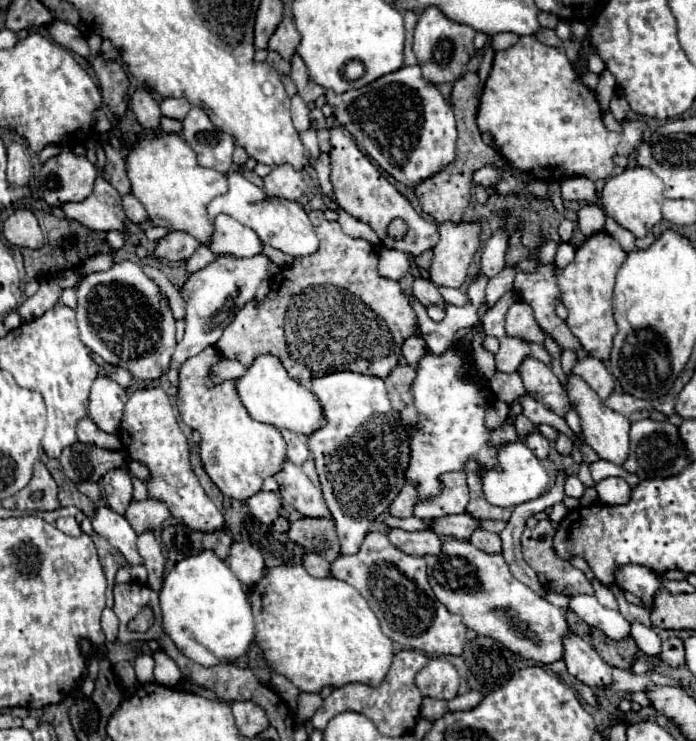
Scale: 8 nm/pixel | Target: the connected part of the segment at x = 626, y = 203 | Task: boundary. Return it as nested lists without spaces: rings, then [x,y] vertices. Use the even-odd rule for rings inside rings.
[[[633,167],[625,169],[621,175],[609,177],[609,181],[603,187],[601,193],[601,203],[603,209],[627,231],[631,231],[635,237],[645,237],[653,225],[657,225],[663,215],[661,215],[661,205],[665,201],[663,197],[665,185],[663,181],[647,167]]]

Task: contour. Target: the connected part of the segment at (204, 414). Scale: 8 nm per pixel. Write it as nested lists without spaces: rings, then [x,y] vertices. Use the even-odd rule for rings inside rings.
[[[205,347],[199,355],[187,359],[181,365],[177,409],[181,413],[181,419],[191,429],[197,429],[201,433],[199,455],[211,481],[221,489],[223,495],[245,501],[261,491],[265,477],[275,475],[283,467],[287,447],[277,427],[251,419],[237,395],[237,381],[231,379],[219,385],[209,385],[211,367],[219,363],[219,359],[223,357],[215,347]]]

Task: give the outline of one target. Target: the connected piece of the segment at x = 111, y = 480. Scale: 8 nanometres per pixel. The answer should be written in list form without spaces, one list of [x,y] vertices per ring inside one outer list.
[[[125,469],[109,471],[107,475],[103,475],[103,479],[99,479],[99,489],[107,505],[123,515],[133,497],[133,483],[129,473]]]

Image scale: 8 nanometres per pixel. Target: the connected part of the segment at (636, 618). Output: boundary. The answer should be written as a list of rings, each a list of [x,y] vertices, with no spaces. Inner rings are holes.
[[[611,585],[615,597],[617,597],[617,603],[619,603],[619,613],[631,621],[631,623],[641,623],[645,627],[651,627],[651,621],[649,621],[649,611],[645,607],[639,607],[639,605],[631,605],[623,599],[623,591],[617,587],[617,585]]]

